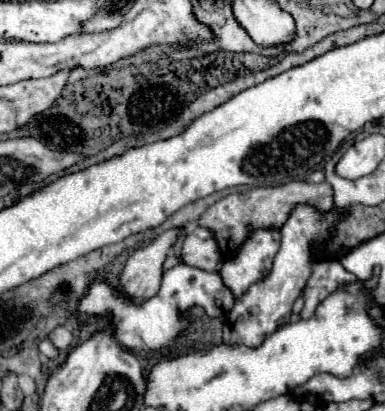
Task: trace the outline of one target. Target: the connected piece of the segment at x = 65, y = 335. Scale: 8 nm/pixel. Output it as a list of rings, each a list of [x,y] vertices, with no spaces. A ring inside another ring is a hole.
[[[56,326],[50,334],[48,340],[54,344],[56,350],[66,350],[72,342],[72,332],[68,330],[68,326]]]

